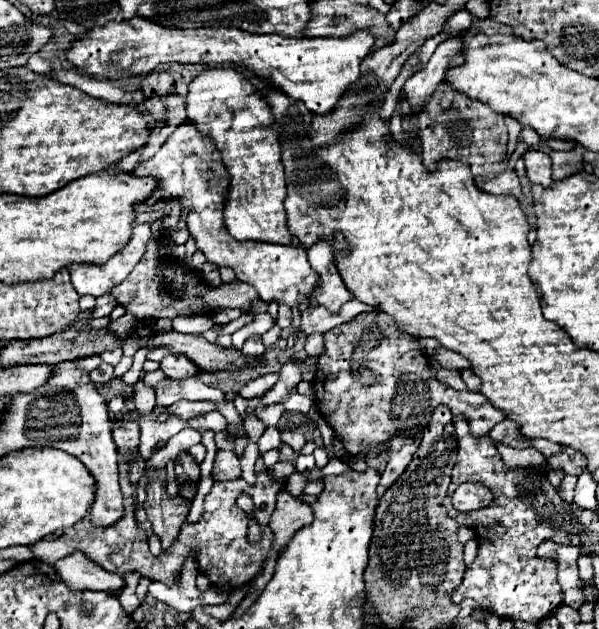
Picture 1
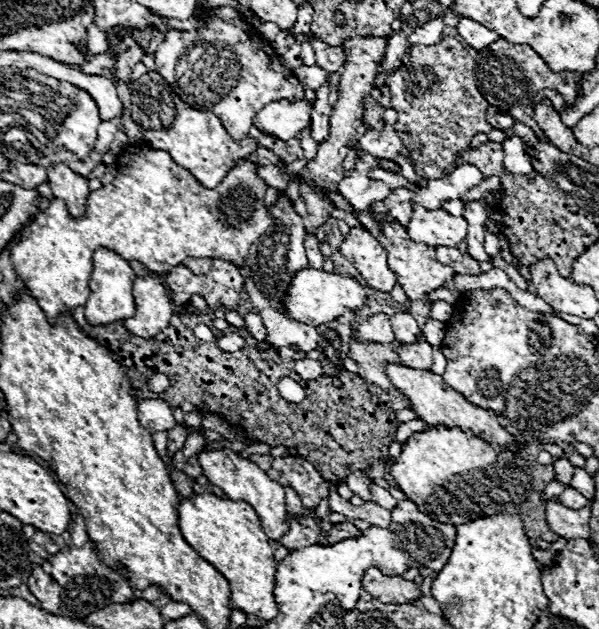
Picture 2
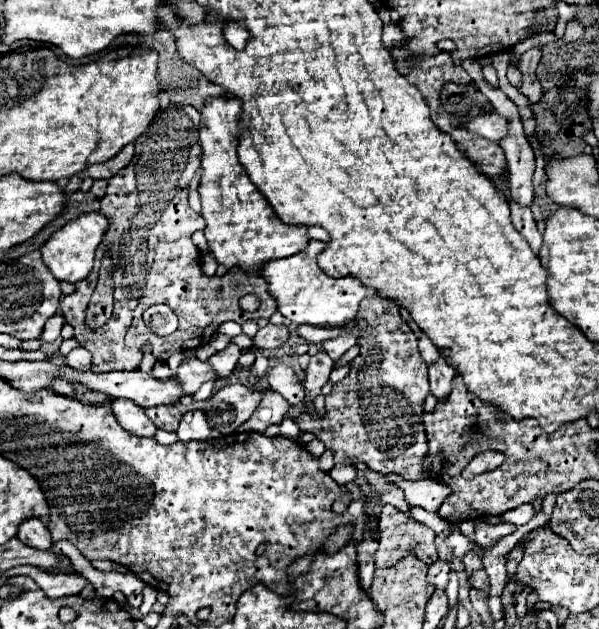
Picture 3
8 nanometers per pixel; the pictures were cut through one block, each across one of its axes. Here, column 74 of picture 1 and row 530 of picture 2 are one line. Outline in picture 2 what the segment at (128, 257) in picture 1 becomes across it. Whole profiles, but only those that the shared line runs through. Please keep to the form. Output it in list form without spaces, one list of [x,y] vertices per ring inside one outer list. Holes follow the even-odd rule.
[[[212,450],[212,452],[200,452],[200,466],[204,470],[204,476],[214,486],[222,488],[224,494],[230,500],[244,500],[254,508],[254,512],[260,516],[260,522],[262,522],[262,528],[264,528],[266,536],[272,542],[278,542],[290,530],[290,524],[286,520],[284,488],[278,482],[270,480],[256,464],[252,464],[250,460],[240,458],[232,450]]]

